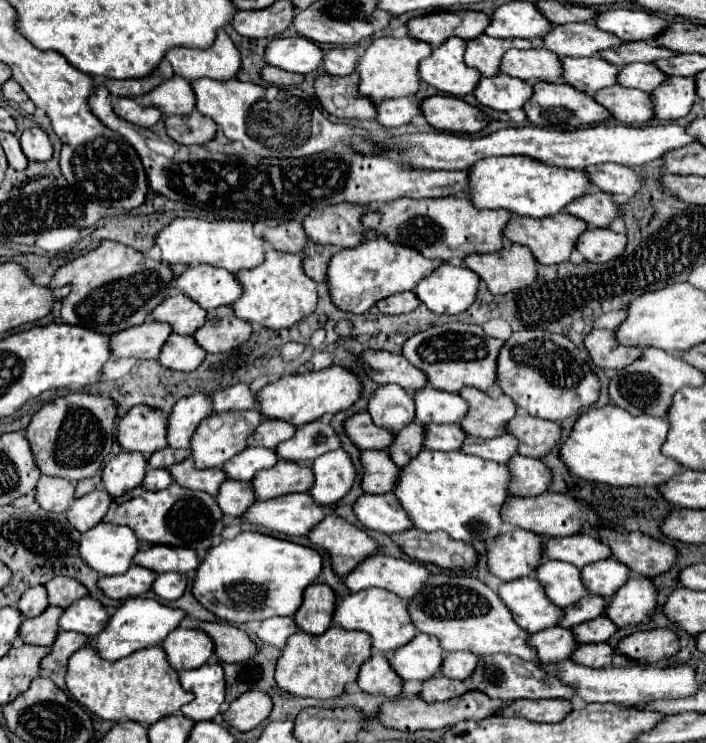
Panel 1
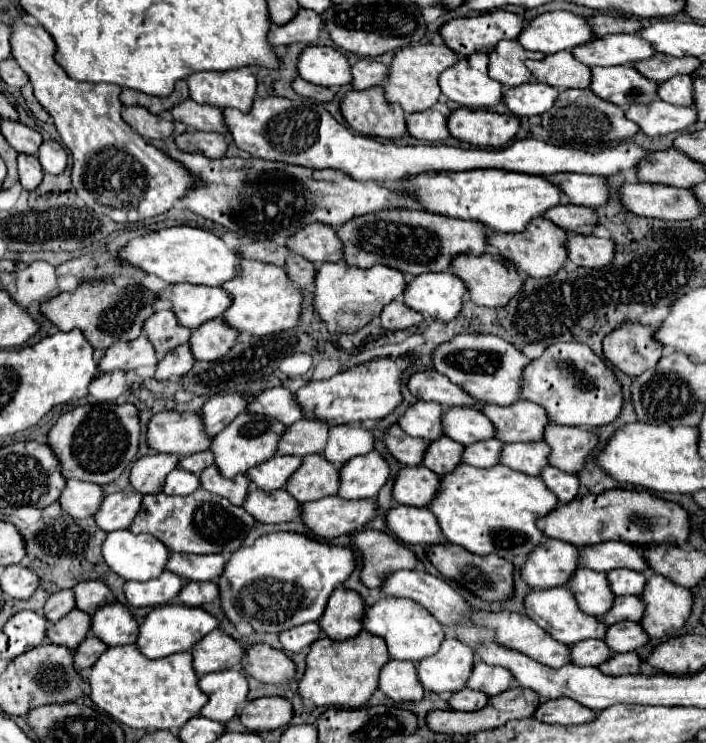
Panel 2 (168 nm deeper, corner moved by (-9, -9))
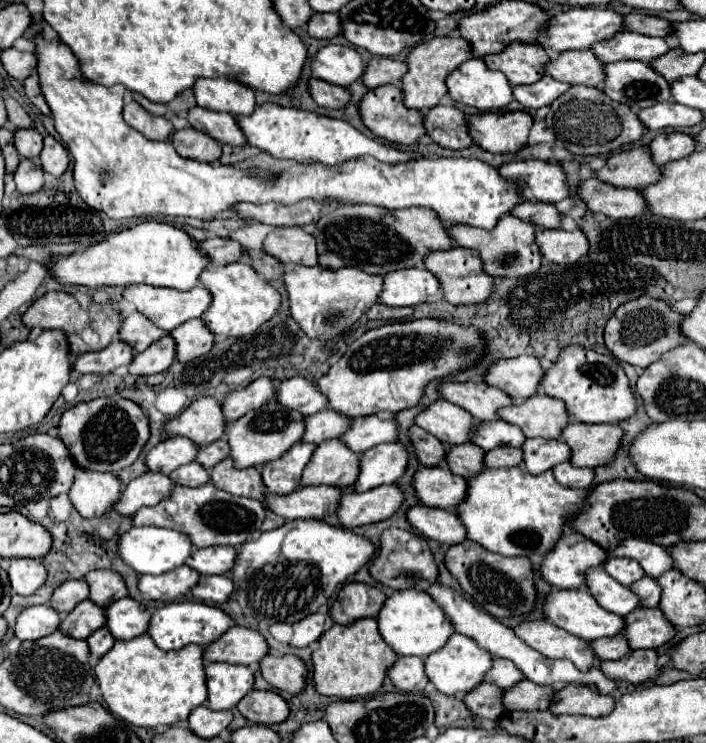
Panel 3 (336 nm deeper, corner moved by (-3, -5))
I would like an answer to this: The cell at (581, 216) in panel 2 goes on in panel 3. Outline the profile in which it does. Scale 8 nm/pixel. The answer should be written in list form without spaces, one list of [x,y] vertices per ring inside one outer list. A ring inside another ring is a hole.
[[[524,201],[518,203],[516,209],[512,209],[512,215],[516,215],[522,221],[532,221],[536,227],[546,227],[546,229],[560,229],[562,225],[562,215],[552,203]]]

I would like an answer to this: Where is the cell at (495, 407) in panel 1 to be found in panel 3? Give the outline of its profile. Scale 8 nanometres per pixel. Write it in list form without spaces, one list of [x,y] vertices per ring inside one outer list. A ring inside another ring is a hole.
[[[532,395],[522,403],[512,403],[498,413],[500,419],[514,423],[526,437],[560,435],[568,423],[566,407],[560,399],[546,395]]]

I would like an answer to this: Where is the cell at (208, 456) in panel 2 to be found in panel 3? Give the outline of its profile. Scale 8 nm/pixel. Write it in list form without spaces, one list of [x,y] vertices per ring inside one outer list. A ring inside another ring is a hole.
[[[218,439],[218,441],[214,441],[214,443],[208,443],[208,445],[204,445],[202,449],[200,449],[200,453],[196,455],[196,463],[200,463],[200,465],[204,465],[208,471],[218,463],[218,461],[222,461],[222,459],[226,459],[228,457],[228,453],[230,453],[230,449],[228,449],[228,443],[224,441],[224,439]]]

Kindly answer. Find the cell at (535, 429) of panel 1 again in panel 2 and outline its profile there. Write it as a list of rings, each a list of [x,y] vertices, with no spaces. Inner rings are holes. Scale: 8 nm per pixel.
[[[556,423],[546,427],[544,439],[552,447],[550,465],[566,473],[578,473],[586,465],[588,455],[598,445],[598,435],[594,431],[582,427],[564,427]]]

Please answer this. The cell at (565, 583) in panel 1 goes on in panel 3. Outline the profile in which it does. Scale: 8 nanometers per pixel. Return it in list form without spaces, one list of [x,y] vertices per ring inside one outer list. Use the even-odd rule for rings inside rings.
[[[604,567],[588,569],[584,587],[592,593],[592,597],[598,601],[600,607],[604,607],[612,613],[620,613],[622,617],[640,605],[638,597],[628,587],[614,581],[604,571]]]

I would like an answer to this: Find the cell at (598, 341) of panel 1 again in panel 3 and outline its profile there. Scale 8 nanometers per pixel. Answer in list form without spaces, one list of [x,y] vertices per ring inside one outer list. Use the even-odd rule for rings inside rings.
[[[638,297],[628,301],[626,305],[620,305],[614,311],[604,331],[604,343],[608,351],[620,361],[646,369],[650,363],[658,361],[662,353],[686,343],[686,339],[678,331],[680,321],[682,321],[682,315],[674,313],[670,305],[666,305],[664,301],[656,301],[652,297]]]

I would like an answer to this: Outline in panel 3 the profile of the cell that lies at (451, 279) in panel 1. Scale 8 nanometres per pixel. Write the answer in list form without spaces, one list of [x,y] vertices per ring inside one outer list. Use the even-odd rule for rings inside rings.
[[[412,267],[384,275],[384,289],[378,301],[390,307],[416,307],[434,295],[440,295],[436,275],[428,273],[428,269]]]

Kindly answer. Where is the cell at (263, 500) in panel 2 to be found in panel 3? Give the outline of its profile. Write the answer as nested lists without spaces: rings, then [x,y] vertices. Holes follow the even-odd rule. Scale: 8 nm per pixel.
[[[352,485],[346,489],[336,487],[302,487],[288,495],[264,493],[264,507],[284,519],[322,519],[336,511],[338,497],[350,493]]]

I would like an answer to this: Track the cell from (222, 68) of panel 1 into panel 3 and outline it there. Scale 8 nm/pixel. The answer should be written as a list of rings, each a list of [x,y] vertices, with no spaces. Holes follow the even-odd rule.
[[[200,77],[192,87],[196,103],[212,111],[224,111],[230,115],[250,115],[256,107],[254,91],[248,85],[236,85],[230,77]]]

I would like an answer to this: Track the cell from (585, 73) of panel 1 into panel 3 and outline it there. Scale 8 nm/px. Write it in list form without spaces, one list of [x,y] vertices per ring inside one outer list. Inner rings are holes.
[[[618,61],[604,65],[602,91],[610,99],[628,105],[632,111],[670,99],[670,83],[642,61]]]

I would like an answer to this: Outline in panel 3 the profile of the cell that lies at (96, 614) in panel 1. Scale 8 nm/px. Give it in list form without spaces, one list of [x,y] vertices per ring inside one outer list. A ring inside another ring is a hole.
[[[122,597],[104,607],[106,615],[106,629],[112,633],[114,639],[134,639],[148,629],[150,611],[142,603]]]

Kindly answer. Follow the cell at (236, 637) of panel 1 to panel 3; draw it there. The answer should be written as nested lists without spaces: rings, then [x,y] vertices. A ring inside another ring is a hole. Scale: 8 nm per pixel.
[[[268,653],[260,661],[260,673],[272,687],[288,693],[300,693],[306,685],[308,669],[296,655],[274,657]]]

